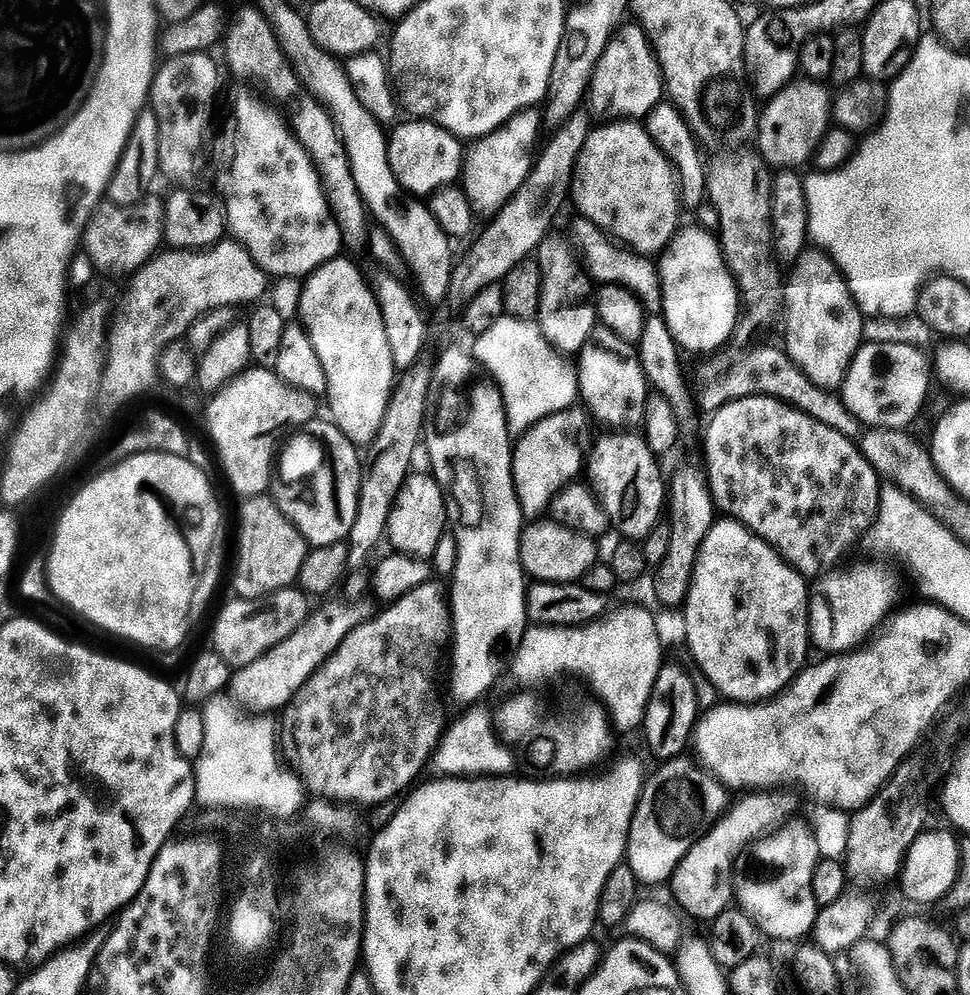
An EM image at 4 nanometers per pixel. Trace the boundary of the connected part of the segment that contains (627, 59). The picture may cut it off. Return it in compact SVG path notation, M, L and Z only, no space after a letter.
M636 22L620 24L592 76L586 98L591 115L596 118L604 116L600 118L608 122L618 119L639 121L648 117L665 96L664 74L660 71L660 62L656 59L656 51L652 49L647 33Z

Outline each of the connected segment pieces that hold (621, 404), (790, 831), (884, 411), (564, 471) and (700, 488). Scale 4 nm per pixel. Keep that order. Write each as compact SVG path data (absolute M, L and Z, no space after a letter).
M589 342L578 354L580 377L579 399L591 419L605 424L608 430L632 430L644 418L644 407L650 395L650 385L644 376L644 367L635 355L627 356L608 344Z
M789 822L752 845L750 857L753 864L748 868L748 876L741 875L734 888L739 907L756 923L767 939L769 936L772 940L800 942L815 926L818 905L812 883L822 853L812 828L807 823L796 823Z
M871 344L860 345L858 354L844 379L842 399L850 414L869 429L903 429L910 423L916 412L924 404L928 391L934 385L934 364L920 348L912 344Z
M573 406L542 418L533 428L515 441L512 454L512 477L520 507L528 518L540 518L548 511L548 503L576 476L585 471L586 452L580 449L580 435L590 425L590 416L583 407Z
M697 464L678 465L672 472L672 480L670 476L666 484L668 549L665 550L664 561L656 572L656 596L668 608L679 609L688 599L700 547L718 519L718 509L712 501L705 469Z

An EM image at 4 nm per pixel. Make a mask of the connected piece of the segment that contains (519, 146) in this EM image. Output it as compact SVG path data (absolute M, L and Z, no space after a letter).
M536 106L524 108L516 116L510 117L503 128L488 136L479 137L467 149L462 187L464 193L470 198L472 209L481 217L494 217L514 198L515 192L526 182L533 168L538 145L541 143L540 126L542 127L541 109Z

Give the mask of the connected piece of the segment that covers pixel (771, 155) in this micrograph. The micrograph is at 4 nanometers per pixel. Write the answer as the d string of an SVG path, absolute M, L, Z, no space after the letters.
M796 78L771 97L765 108L763 105L758 116L758 152L765 164L776 170L800 170L813 159L816 149L830 132L830 92L824 86L813 79Z

